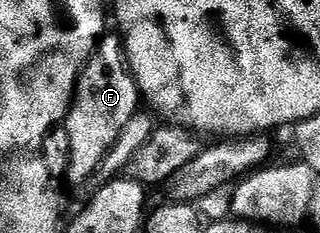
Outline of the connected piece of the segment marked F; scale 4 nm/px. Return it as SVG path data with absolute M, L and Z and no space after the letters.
M103 35L94 47L89 62L82 67L78 87L74 90L74 101L70 103L70 113L64 121L68 138L72 138L72 158L68 162L65 179L74 184L82 184L93 177L100 162L104 162L108 150L116 146L120 130L128 126L128 118L140 110L138 84L126 62L126 48L122 44L121 35L110 35Z

